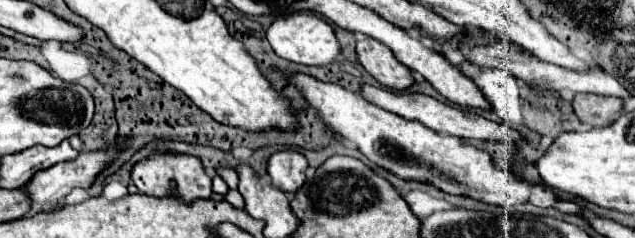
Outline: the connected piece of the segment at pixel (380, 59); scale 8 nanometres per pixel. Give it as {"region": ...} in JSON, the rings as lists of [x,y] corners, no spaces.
{"region":[[[361,36],[357,42],[357,56],[361,66],[383,86],[391,90],[407,90],[415,80],[407,66],[403,66],[387,46],[381,42]]]}

